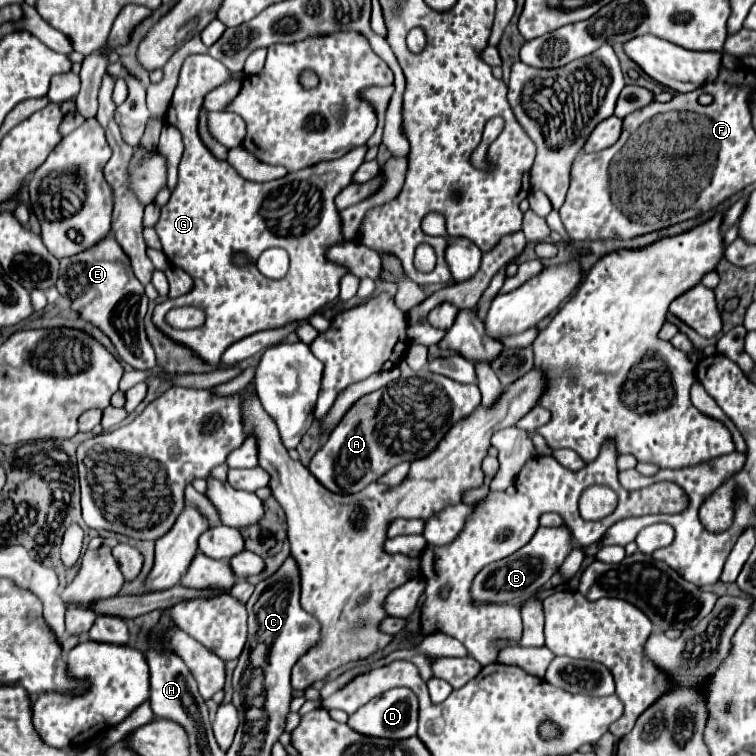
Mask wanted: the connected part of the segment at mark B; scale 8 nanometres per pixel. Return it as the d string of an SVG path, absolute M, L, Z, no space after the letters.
M563 524L557 528L545 528L541 526L531 542L517 550L517 554L507 556L505 560L487 564L473 580L471 584L471 596L477 602L493 602L493 604L503 604L503 602L519 602L527 600L531 594L535 594L563 564L567 554L573 550L573 534L571 530Z

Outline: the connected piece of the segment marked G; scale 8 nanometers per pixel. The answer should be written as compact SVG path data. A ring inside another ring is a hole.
M209 54L189 56L181 68L167 122L181 130L185 154L179 162L177 188L159 218L159 230L163 234L157 232L167 260L193 278L193 288L179 298L167 298L157 304L153 322L167 336L189 346L211 364L217 364L225 350L237 340L259 330L305 320L339 296L339 282L347 272L325 256L331 244L341 244L341 240L345 240L341 232L343 222L333 200L351 184L367 152L367 146L359 146L337 160L317 162L265 184L241 178L227 160L219 160L207 150L197 130L205 96L229 80L241 82L243 74L233 76L233 72ZM267 248L285 248L289 252L291 264L285 278L265 278L253 264L245 268L231 264L233 252L245 252L249 260L255 262ZM181 306L203 310L205 324L193 330L169 326L165 320L167 312Z

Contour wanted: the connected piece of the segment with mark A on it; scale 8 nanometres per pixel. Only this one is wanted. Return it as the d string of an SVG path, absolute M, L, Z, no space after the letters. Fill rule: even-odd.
M403 368L399 380L363 396L349 408L327 442L311 458L309 470L331 492L359 492L393 466L429 456L449 428L469 416L479 404L481 392L475 384L457 384L427 368L419 372Z

